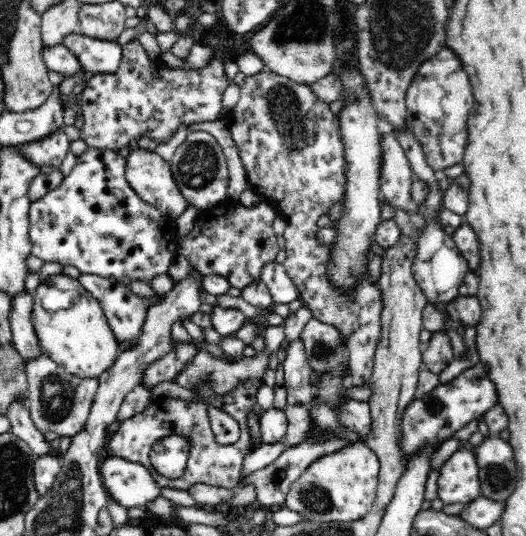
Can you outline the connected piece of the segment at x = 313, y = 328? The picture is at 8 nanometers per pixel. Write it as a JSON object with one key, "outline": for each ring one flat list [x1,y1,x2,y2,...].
{"outline":[[312,317,304,325,299,338,312,369,321,373,333,370,338,375,344,373,351,378,349,352,346,347,341,347,340,332,335,326]]}

